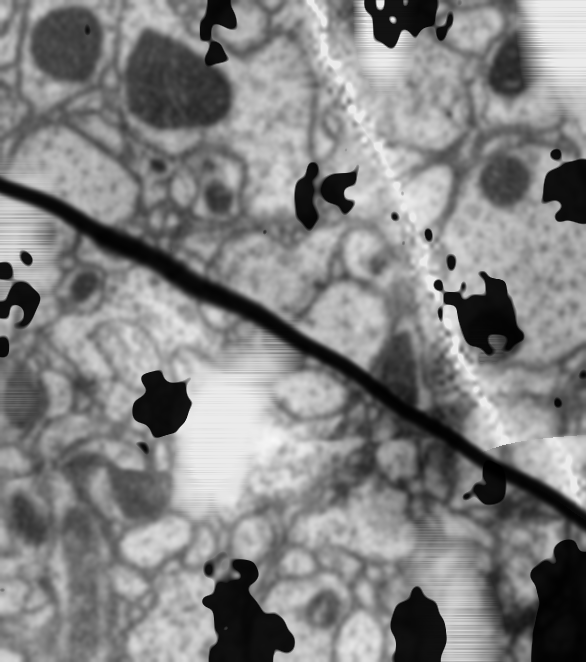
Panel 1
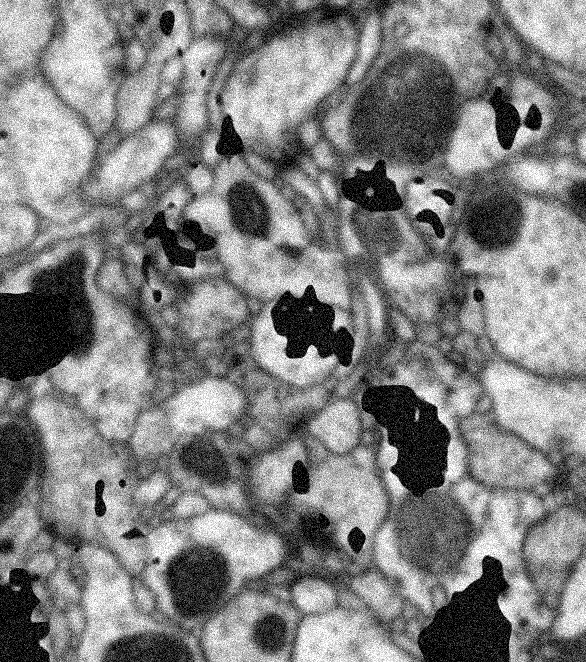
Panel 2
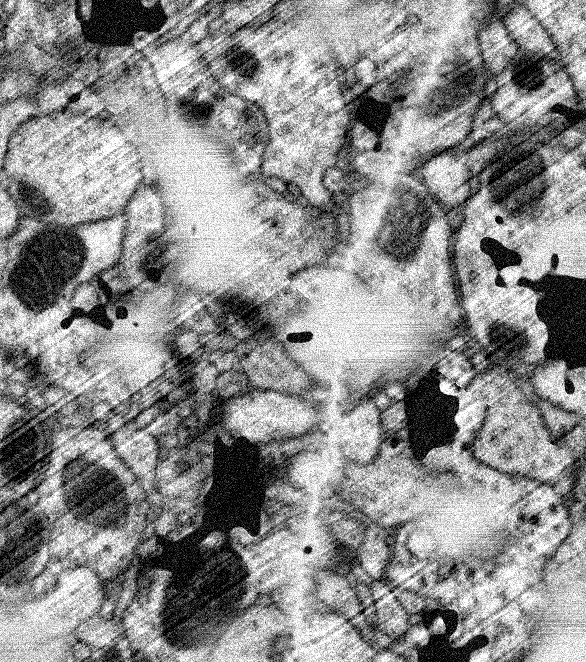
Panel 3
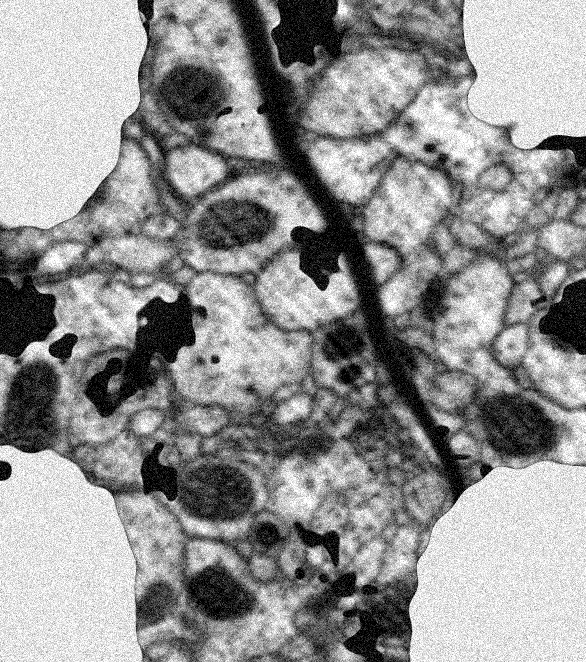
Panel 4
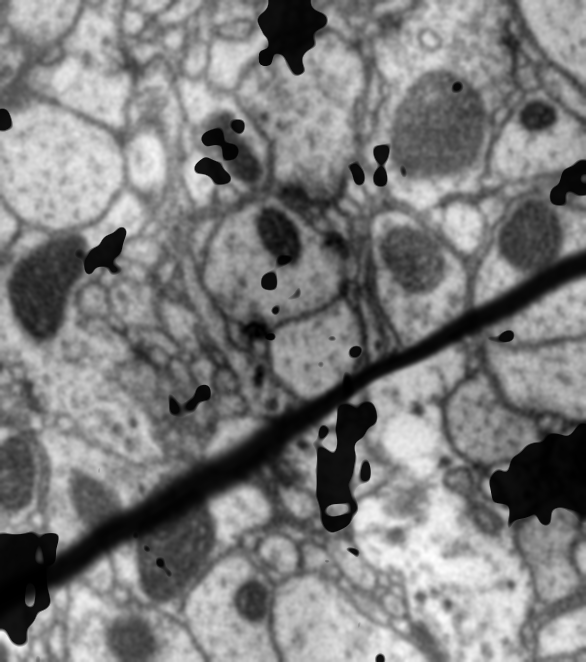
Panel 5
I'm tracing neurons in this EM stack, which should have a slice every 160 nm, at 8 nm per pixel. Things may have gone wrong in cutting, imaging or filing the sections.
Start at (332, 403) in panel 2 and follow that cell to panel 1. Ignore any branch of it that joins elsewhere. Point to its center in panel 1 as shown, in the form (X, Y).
(398, 455)

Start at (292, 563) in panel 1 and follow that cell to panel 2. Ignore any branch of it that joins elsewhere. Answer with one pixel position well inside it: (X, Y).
(311, 595)

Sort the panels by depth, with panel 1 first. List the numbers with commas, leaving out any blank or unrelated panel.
1, 4, 3, 5, 2

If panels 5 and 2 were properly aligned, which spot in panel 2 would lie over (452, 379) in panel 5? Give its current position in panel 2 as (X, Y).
(479, 405)

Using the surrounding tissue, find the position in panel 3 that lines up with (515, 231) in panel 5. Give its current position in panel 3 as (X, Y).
(494, 190)

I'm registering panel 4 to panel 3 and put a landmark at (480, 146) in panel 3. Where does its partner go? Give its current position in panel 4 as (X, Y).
(162, 141)

